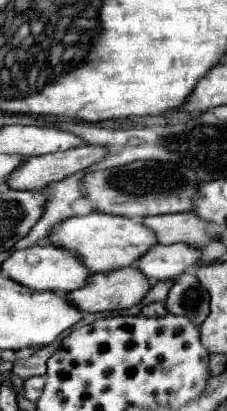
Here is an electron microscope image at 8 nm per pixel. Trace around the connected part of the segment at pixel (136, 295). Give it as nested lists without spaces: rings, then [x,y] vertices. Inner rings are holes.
[[[133,266],[91,274],[85,286],[67,294],[81,312],[111,312],[137,304],[149,290],[149,280]]]

